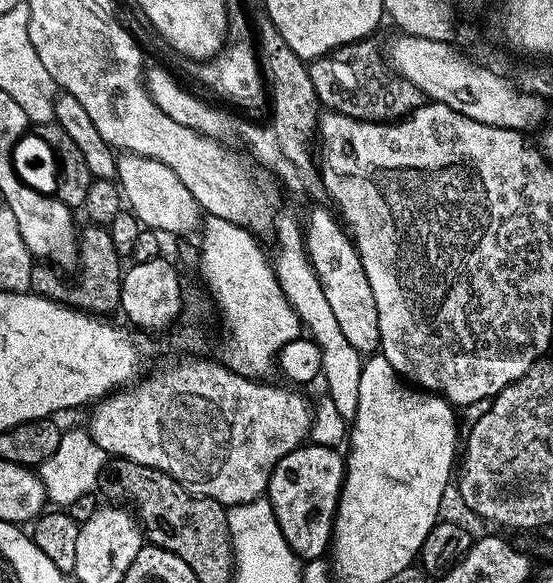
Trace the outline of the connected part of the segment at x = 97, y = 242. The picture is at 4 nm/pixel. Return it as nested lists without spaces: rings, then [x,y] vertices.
[[[89,224],[77,238],[78,245],[78,272],[77,283],[73,288],[59,280],[58,271],[49,264],[35,264],[32,268],[29,291],[35,296],[47,297],[58,303],[67,303],[78,311],[88,312],[92,315],[109,316],[120,309],[121,303],[121,277],[123,263],[121,254],[111,240],[108,229],[100,225]]]

